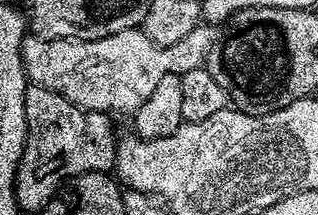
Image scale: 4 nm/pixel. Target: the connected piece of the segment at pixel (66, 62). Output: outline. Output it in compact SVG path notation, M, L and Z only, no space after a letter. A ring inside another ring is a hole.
M204 22L190 30L186 38L174 42L174 46L160 47L150 42L140 28L127 28L97 40L47 40L28 34L20 53L24 75L31 83L54 90L54 94L66 98L74 106L85 108L87 112L135 114L162 78L181 77L185 72L201 67L217 42L217 29Z

